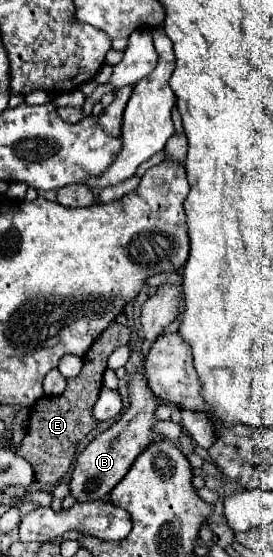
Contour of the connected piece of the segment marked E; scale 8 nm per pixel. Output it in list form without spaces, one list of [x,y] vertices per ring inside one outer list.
[[[111,323],[91,345],[89,353],[83,357],[85,365],[79,377],[73,377],[67,381],[67,389],[59,397],[41,397],[33,409],[29,419],[29,431],[21,443],[21,449],[17,451],[23,455],[35,471],[35,479],[39,483],[55,483],[59,481],[67,471],[75,457],[79,441],[97,427],[97,421],[91,417],[91,409],[99,397],[99,387],[103,385],[103,373],[107,367],[107,357],[121,345],[127,345],[131,341],[131,329],[121,323]]]

